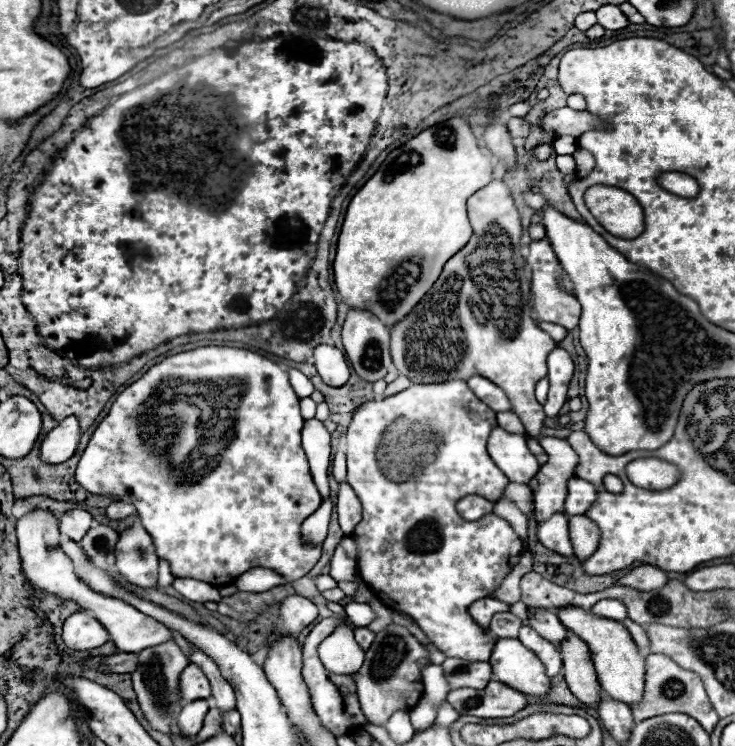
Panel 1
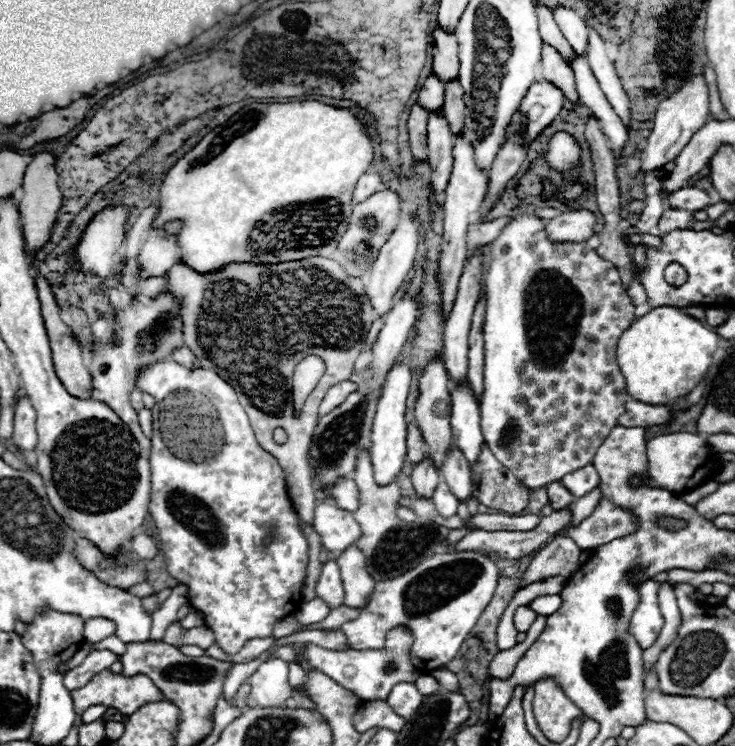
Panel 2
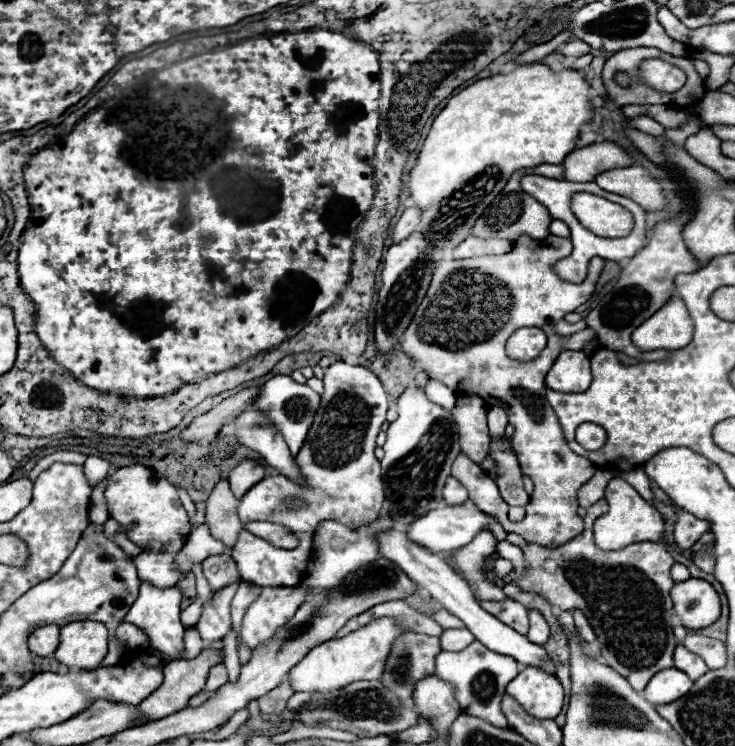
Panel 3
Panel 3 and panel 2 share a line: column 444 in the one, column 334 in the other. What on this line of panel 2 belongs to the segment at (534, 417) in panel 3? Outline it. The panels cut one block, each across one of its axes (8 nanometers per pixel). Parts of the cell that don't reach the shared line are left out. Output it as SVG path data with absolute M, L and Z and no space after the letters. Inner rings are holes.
M108 206L98 212L86 226L74 250L78 266L84 274L94 274L98 278L114 276L120 284L140 296L156 298L162 290L168 290L180 300L184 344L194 352L204 368L216 370L236 388L256 440L264 450L276 456L286 472L288 496L298 518L312 524L318 502L312 494L312 476L306 456L312 428L318 420L318 406L330 386L350 380L354 362L366 344L366 334L374 320L374 308L362 290L360 280L348 276L338 262L322 256L280 264L232 262L208 274L200 274L188 264L176 262L166 276L142 280L136 264L124 264L120 260L120 250L126 242L128 216L130 210L124 206ZM310 354L324 360L326 372L296 420L292 414L290 392L292 372L294 366ZM276 428L286 432L288 438L284 444L272 440Z

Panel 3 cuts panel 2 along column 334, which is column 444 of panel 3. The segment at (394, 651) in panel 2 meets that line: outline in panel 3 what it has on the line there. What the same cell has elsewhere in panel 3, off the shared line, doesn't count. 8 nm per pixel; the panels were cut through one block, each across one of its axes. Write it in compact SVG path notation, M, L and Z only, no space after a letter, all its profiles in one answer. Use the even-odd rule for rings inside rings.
M474 640L466 650L460 652L442 650L436 656L436 670L434 670L434 676L454 686L456 700L464 714L472 714L474 718L484 718L488 724L496 728L508 728L508 722L500 712L500 700L508 682L516 678L516 674L520 674L520 664L514 658L492 652L486 646L482 646L478 640Z

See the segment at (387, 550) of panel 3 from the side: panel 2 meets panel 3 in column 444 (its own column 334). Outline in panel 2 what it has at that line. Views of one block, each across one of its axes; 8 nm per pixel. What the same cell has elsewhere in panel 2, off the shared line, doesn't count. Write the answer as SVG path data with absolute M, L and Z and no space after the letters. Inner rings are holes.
M328 560L322 566L322 574L316 582L316 598L322 598L330 610L344 604L344 588L336 560Z

